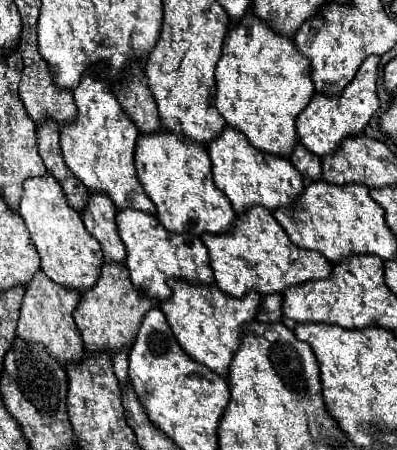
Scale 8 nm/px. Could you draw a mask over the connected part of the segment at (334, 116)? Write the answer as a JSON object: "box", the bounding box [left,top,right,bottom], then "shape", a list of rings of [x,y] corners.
{"box":[297,55,379,157],"shape":[[[371,55],[365,59],[365,63],[359,67],[359,71],[355,73],[353,81],[335,97],[323,97],[319,93],[315,93],[315,97],[311,99],[311,103],[307,105],[307,109],[303,109],[297,117],[297,133],[299,133],[299,141],[317,157],[325,157],[335,153],[341,147],[341,141],[345,141],[347,137],[355,137],[361,135],[363,129],[367,127],[369,119],[373,117],[373,113],[379,109],[379,99],[377,99],[377,65],[379,65],[379,57]]]}

